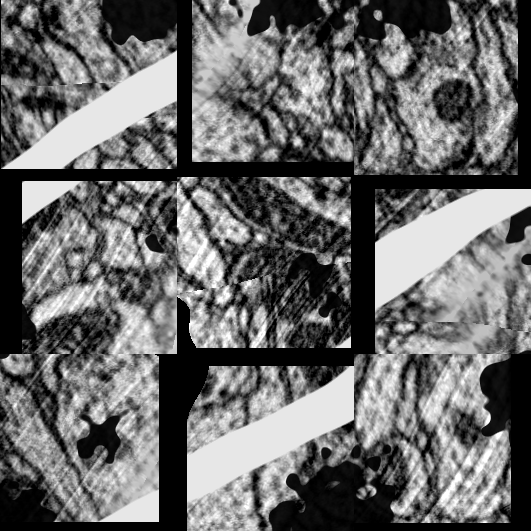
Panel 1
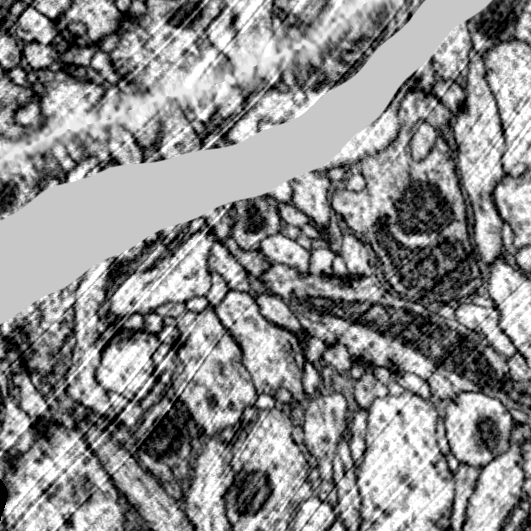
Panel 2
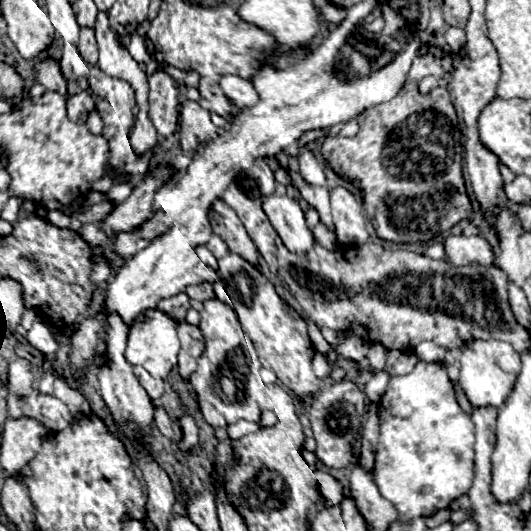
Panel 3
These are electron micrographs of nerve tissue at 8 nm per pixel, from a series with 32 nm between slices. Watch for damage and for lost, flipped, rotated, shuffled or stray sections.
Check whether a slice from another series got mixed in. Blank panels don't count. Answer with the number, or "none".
none

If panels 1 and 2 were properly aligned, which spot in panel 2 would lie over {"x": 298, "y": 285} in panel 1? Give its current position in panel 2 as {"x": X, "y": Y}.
{"x": 443, "y": 266}

